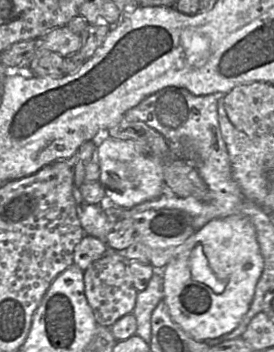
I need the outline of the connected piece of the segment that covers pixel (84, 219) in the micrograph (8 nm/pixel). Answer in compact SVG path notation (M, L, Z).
M76 186L73 187L73 195L79 222L85 235L105 241L119 219L110 217L100 205L87 204Z

